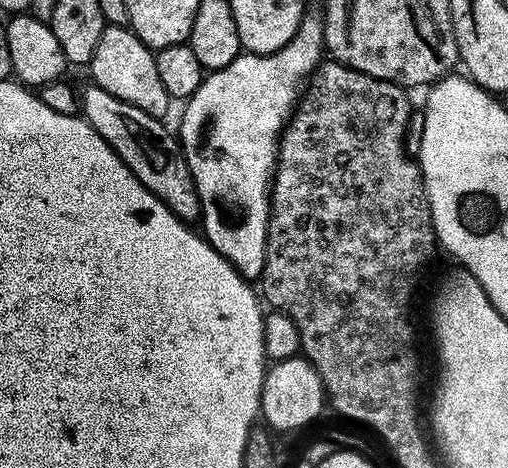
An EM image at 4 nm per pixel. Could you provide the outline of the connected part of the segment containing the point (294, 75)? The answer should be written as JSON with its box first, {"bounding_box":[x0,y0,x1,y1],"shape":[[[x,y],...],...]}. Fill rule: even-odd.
{"bounding_box":[177,16,325,279],"shape":[[[304,16],[299,29],[293,35],[293,39],[285,47],[281,47],[276,53],[249,53],[240,52],[239,56],[229,63],[229,67],[208,72],[203,81],[197,87],[192,97],[186,98],[183,109],[183,118],[179,121],[177,128],[177,140],[183,147],[183,154],[187,160],[189,171],[193,175],[193,183],[197,187],[199,196],[199,208],[201,210],[202,236],[215,250],[223,256],[242,277],[248,279],[262,278],[265,267],[265,255],[267,254],[267,224],[271,218],[271,183],[275,175],[275,166],[279,160],[279,139],[287,124],[291,120],[291,114],[295,112],[295,106],[301,100],[301,90],[308,84],[309,78],[319,68],[325,57],[325,46],[323,44],[323,23],[318,16]]]}

